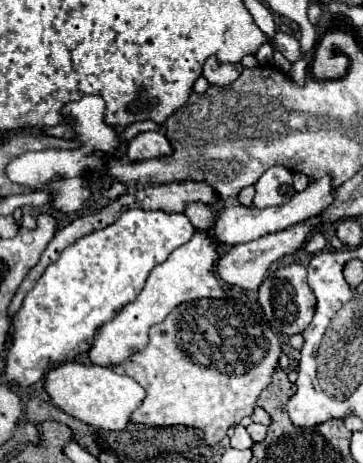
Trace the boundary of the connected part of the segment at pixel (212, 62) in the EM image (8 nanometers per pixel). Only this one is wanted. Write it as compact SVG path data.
M208 58L204 64L204 78L214 86L232 84L242 72L242 64L220 64L216 58Z

